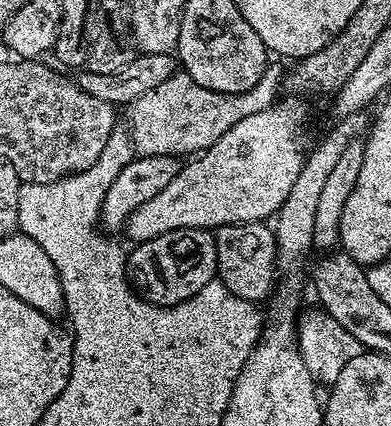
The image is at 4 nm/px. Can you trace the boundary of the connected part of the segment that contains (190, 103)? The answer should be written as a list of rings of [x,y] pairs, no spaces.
[[[273,65],[266,66],[263,77],[257,79],[253,88],[238,95],[215,93],[203,85],[195,85],[190,75],[175,73],[167,77],[167,81],[155,85],[155,89],[147,89],[143,97],[128,104],[127,130],[134,152],[137,155],[196,156],[215,145],[215,141],[219,141],[231,125],[239,125],[243,117],[251,117],[278,102],[277,86],[280,83],[281,71]]]

